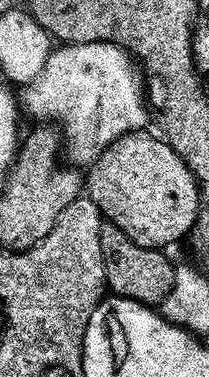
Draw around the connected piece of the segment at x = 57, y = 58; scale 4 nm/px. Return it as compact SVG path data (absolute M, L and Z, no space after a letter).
M105 42L59 44L52 47L41 74L37 74L37 78L33 78L28 84L22 85L21 108L29 115L36 116L39 119L36 121L39 122L50 121L47 119L50 118L51 112L55 112L56 118L59 119L58 127L65 137L66 151L68 148L75 155L76 165L90 166L118 136L142 129L146 125L143 124L146 120L148 123L149 112L145 107L145 92L140 81L139 84L135 81L135 72L137 76L137 68L132 57L116 44Z

